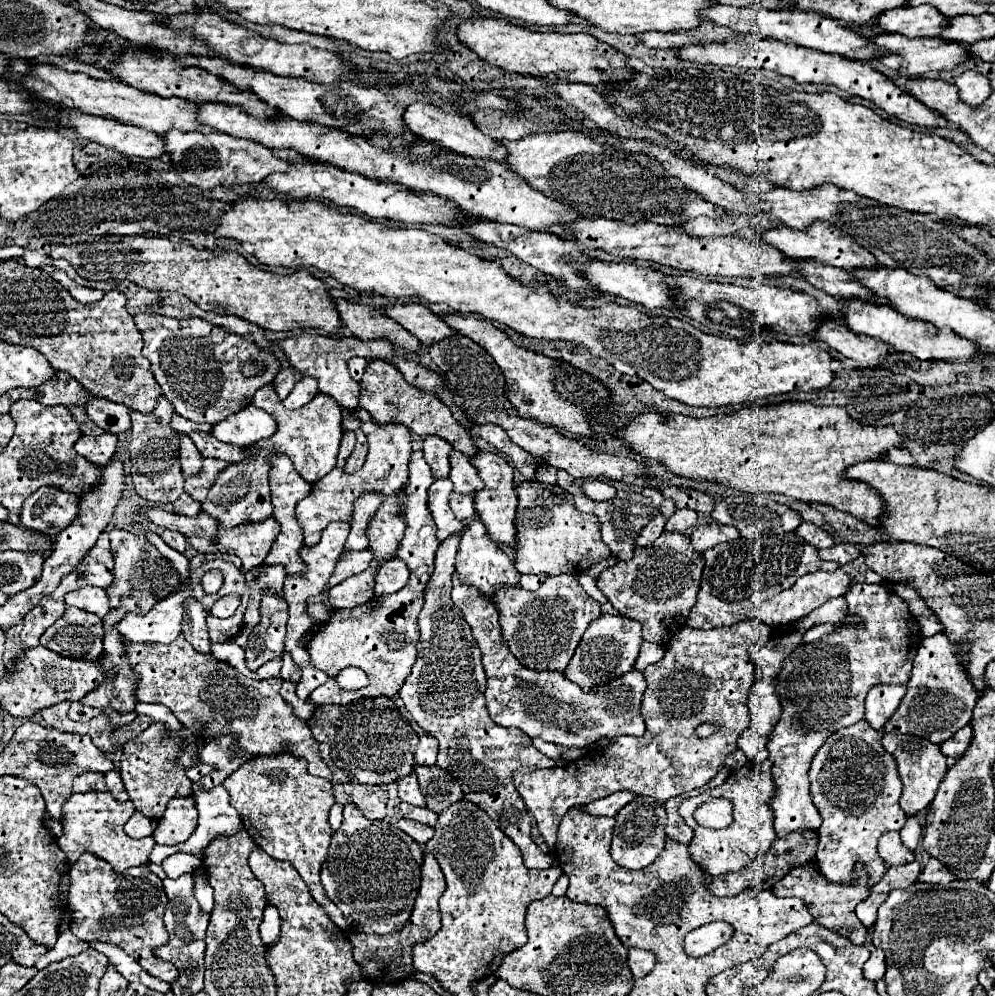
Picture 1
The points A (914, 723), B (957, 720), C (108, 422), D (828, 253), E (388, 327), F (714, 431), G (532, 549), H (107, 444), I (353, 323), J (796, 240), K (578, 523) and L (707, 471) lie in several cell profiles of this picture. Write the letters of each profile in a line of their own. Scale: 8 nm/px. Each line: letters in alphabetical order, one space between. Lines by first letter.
A B
C
D J
E I
F L
G K
H

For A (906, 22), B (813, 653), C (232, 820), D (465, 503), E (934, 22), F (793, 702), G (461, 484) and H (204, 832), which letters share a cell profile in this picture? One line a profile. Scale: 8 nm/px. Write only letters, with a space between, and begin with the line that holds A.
A E
B F
C H
D
G

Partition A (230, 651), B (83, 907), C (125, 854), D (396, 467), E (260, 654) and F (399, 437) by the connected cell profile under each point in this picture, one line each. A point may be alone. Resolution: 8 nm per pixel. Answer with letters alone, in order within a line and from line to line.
A
B
C
D F
E

